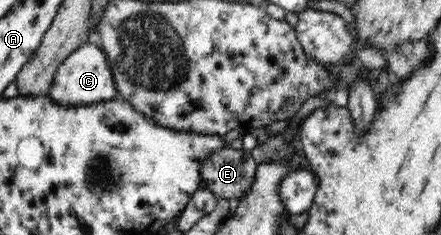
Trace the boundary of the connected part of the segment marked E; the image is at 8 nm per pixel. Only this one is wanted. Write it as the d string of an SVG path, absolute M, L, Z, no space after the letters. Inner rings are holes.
M243 148L211 150L206 158L200 161L198 187L234 202L249 189L256 163L252 153Z

